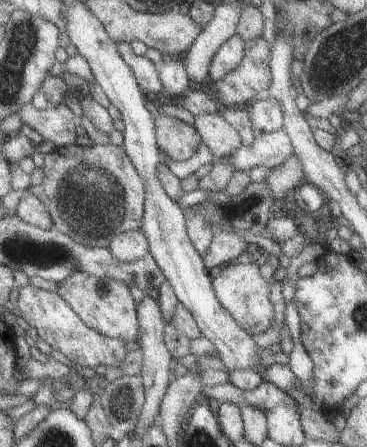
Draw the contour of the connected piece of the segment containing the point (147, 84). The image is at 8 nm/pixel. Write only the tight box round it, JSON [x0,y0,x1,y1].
[116,42,163,93]

